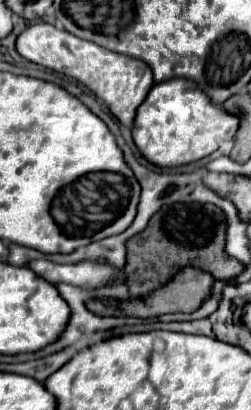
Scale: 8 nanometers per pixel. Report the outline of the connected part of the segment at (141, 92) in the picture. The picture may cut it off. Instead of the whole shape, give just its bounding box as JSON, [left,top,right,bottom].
[16,23,154,127]

